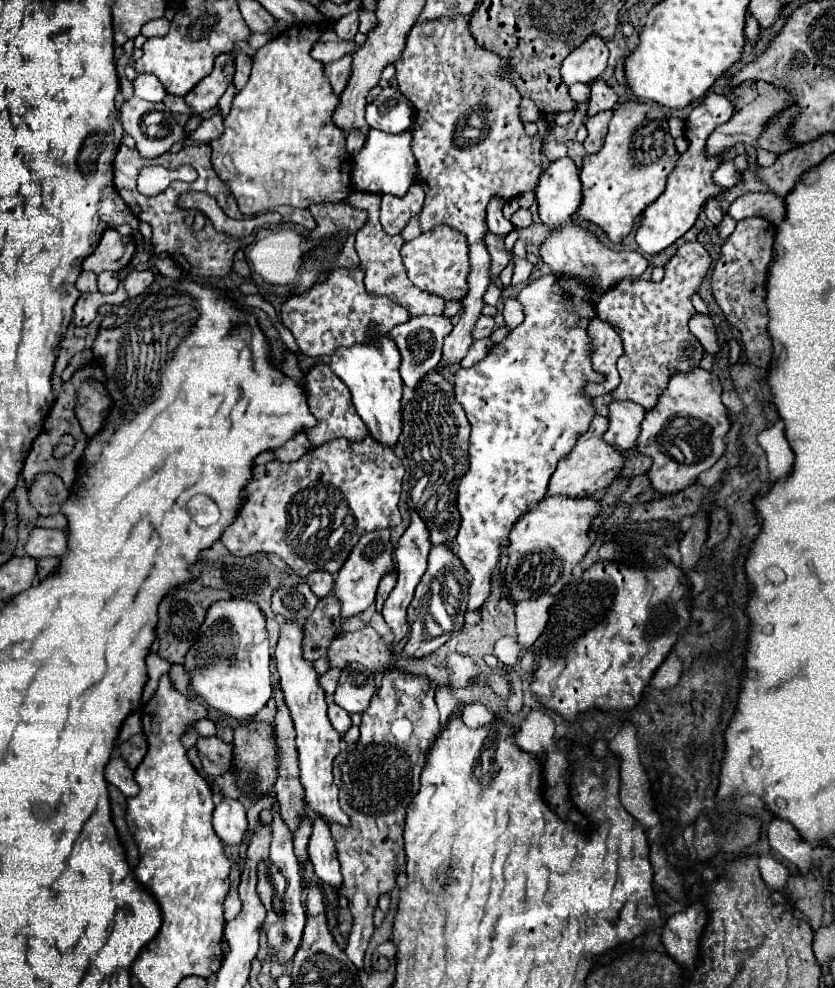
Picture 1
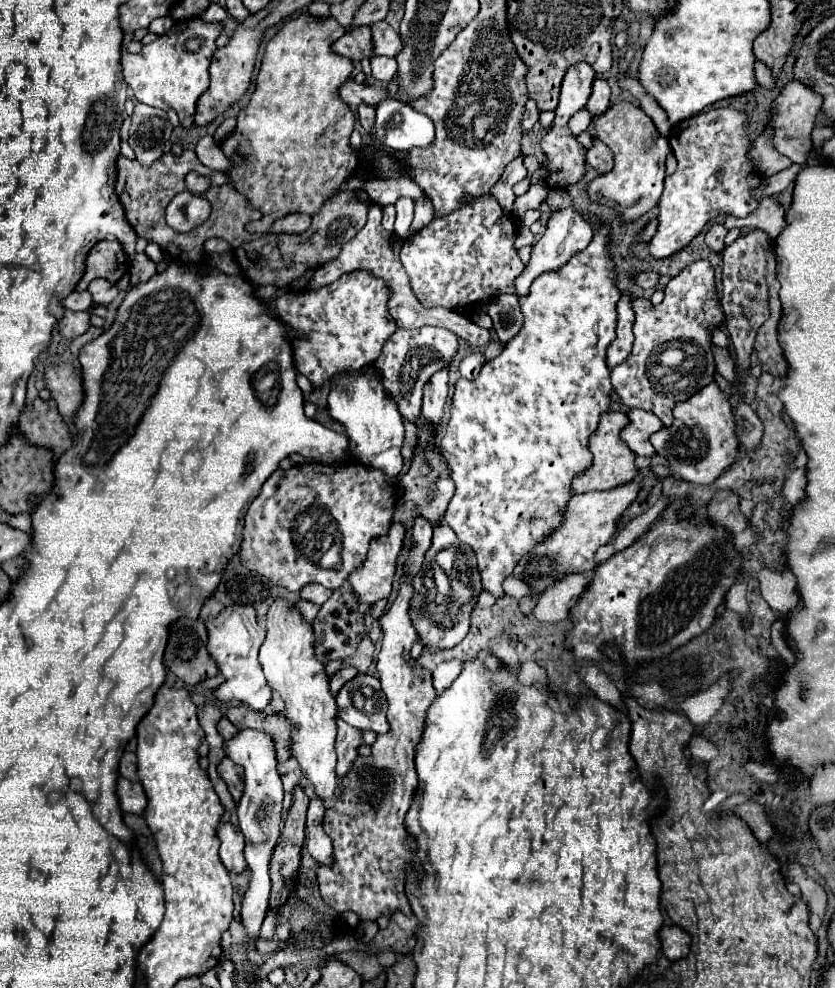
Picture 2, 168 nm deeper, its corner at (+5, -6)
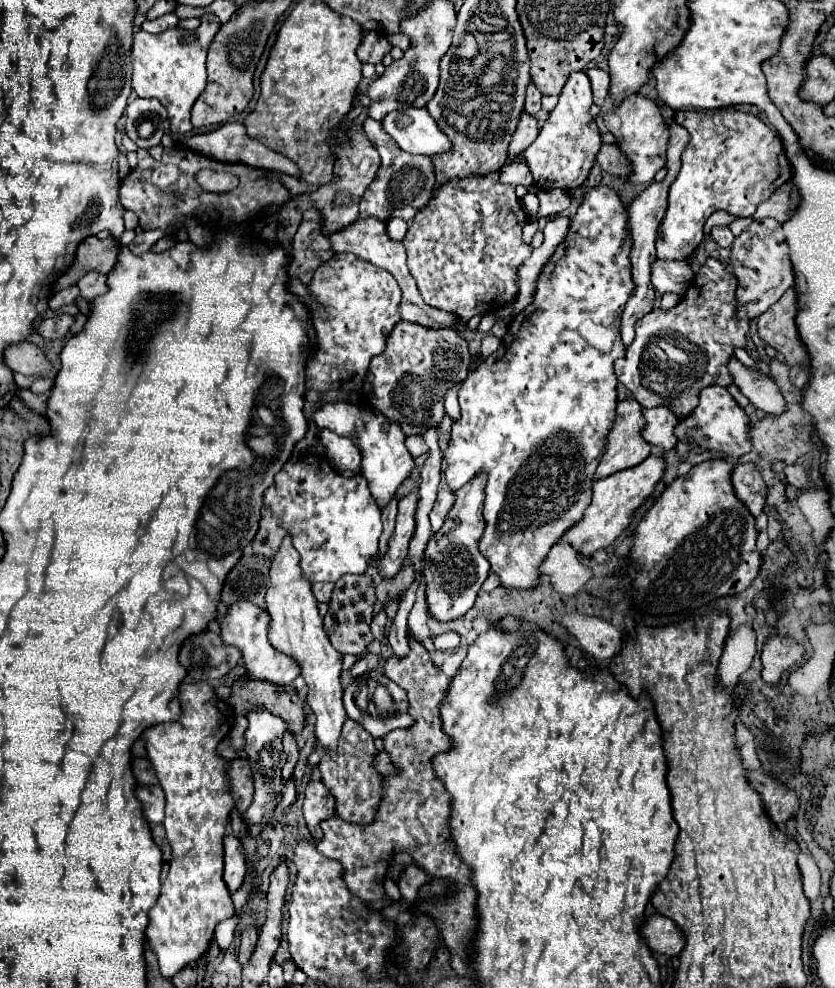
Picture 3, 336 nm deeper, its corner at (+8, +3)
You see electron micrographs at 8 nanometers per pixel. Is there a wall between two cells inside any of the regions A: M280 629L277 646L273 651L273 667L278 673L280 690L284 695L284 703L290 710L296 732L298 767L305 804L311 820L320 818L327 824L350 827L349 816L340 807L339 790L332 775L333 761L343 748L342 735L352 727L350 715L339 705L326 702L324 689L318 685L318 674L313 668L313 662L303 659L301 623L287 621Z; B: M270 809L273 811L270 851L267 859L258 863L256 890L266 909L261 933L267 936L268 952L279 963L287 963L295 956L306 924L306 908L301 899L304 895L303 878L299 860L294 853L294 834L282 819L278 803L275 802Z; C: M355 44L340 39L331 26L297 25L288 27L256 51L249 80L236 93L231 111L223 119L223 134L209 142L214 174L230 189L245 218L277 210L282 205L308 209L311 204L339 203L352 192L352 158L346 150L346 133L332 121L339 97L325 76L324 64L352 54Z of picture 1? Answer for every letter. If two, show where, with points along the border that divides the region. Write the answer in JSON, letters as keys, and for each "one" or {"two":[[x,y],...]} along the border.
{"A":{"two":[[329,703],[327,705],[327,718],[341,736]]},"B":"one","C":{"two":[[327,26],[309,51],[314,58],[324,63]]}}

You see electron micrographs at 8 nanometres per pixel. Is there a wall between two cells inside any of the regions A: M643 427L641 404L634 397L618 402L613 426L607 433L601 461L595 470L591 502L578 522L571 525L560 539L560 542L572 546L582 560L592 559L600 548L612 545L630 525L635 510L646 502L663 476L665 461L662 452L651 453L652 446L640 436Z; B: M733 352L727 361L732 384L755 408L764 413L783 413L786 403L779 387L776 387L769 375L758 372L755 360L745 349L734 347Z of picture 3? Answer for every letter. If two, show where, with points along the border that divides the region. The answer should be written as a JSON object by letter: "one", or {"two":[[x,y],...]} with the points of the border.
{"A":{"two":[[651,454],[632,467],[594,479]]},"B":{"two":[[733,355],[744,365],[757,371]]}}

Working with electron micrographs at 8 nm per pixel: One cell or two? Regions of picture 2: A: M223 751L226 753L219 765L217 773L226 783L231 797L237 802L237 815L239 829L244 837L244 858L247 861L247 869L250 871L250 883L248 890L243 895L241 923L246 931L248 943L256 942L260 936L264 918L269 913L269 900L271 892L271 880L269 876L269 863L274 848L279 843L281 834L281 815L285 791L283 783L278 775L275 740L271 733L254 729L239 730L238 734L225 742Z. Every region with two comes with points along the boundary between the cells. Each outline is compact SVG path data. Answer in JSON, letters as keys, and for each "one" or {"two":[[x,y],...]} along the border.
{"A":{"two":[[226,756],[235,763],[238,763],[244,771],[244,786],[238,801]]}}

